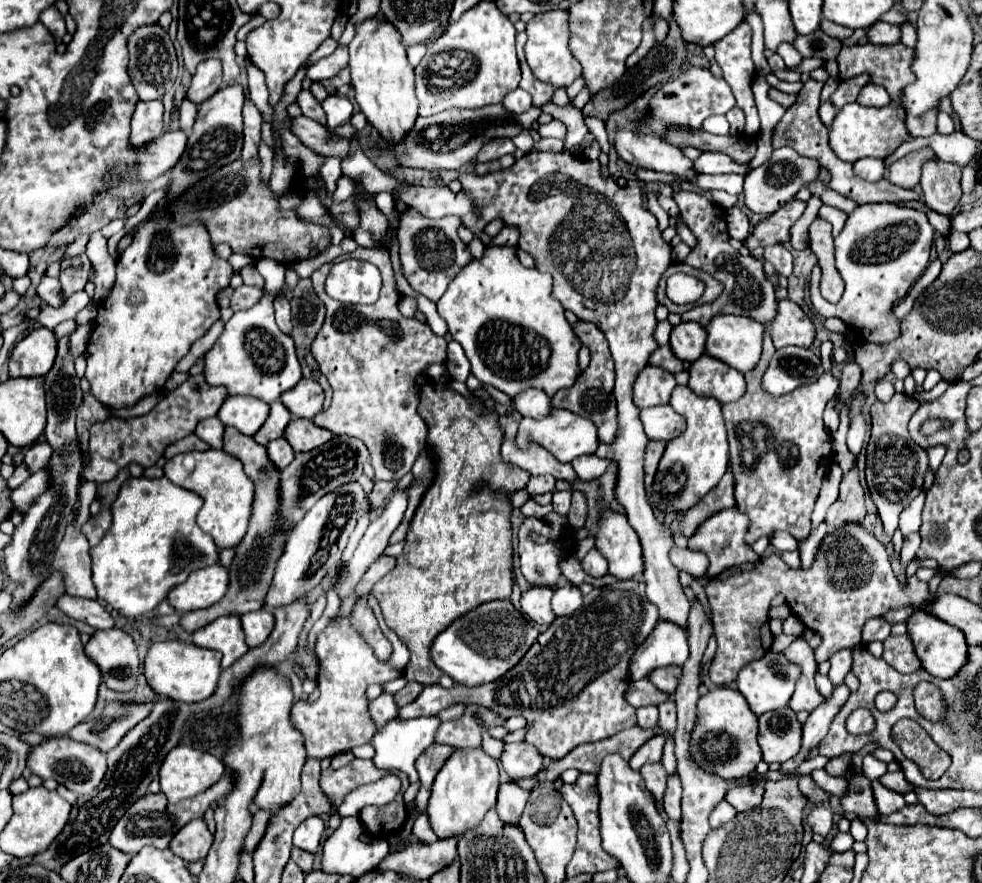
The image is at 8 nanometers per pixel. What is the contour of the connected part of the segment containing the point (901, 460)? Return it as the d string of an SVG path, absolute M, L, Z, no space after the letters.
M895 392L889 402L875 402L871 406L873 430L867 446L867 486L877 506L879 518L883 520L887 536L893 536L893 532L897 530L901 510L921 492L925 472L929 468L927 452L919 448L907 432L909 418L917 412L917 408L919 404L901 392Z

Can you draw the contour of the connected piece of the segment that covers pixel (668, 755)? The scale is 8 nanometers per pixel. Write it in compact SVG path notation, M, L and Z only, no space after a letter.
M667 738L665 742L665 752L663 752L663 766L665 770L671 774L677 770L677 762L675 762L675 754L673 754L673 738Z

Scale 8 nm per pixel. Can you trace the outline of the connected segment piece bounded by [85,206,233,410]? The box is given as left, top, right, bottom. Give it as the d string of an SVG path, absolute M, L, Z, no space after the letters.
M163 206L155 216L163 216L163 220L151 220L149 224L143 224L131 246L127 246L119 256L115 286L109 298L105 298L101 304L93 334L87 342L85 378L91 384L93 396L111 410L131 408L143 396L159 392L165 386L175 364L189 352L191 344L199 340L213 322L219 320L215 294L227 288L233 276L229 262L215 256L207 228L201 222L179 226L169 218Z

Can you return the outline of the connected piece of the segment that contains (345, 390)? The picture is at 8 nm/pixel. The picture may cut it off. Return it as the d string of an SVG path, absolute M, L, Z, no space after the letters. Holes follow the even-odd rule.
M389 224L385 240L383 240L383 248L361 248L359 246L355 252L339 256L337 260L321 266L319 270L315 270L311 274L313 290L327 308L325 324L319 330L317 338L313 340L311 352L313 352L315 360L319 362L321 372L325 374L325 378L329 380L333 389L333 402L331 402L330 407L323 410L323 412L319 412L313 418L313 422L321 428L331 430L337 436L361 438L369 448L371 464L373 464L377 480L401 480L407 472L411 472L411 468L413 468L419 452L425 448L425 440L427 440L427 424L423 422L421 416L417 416L421 386L429 382L429 378L425 376L425 368L431 362L445 362L447 360L447 340L435 336L427 324L423 324L415 318L405 318L399 312L397 304L399 304L401 292L397 290L397 282L395 282L395 274L393 274L393 266L391 266L391 258L389 258L391 238L393 238L393 228ZM348 258L367 260L367 262L375 264L381 270L383 288L381 288L381 296L375 304L347 306L339 300L331 300L327 296L323 284L325 284L325 278L327 278L331 266Z

